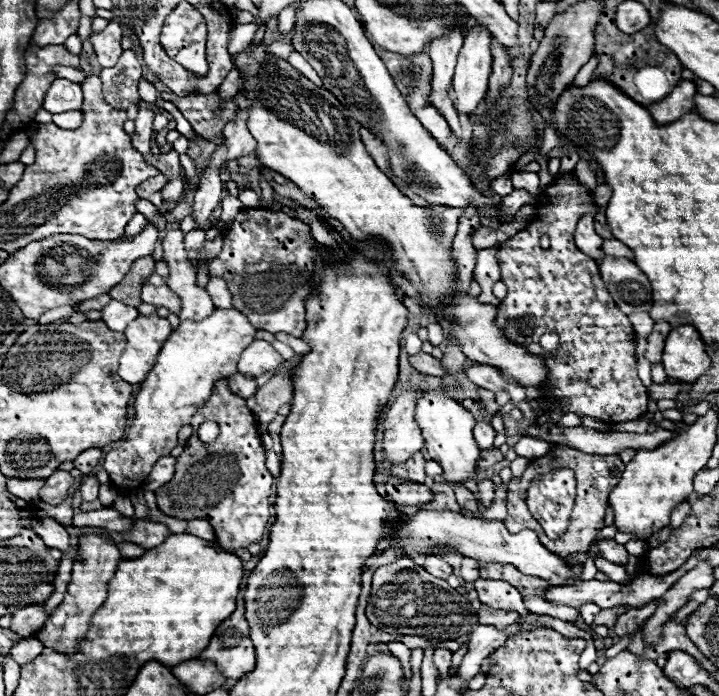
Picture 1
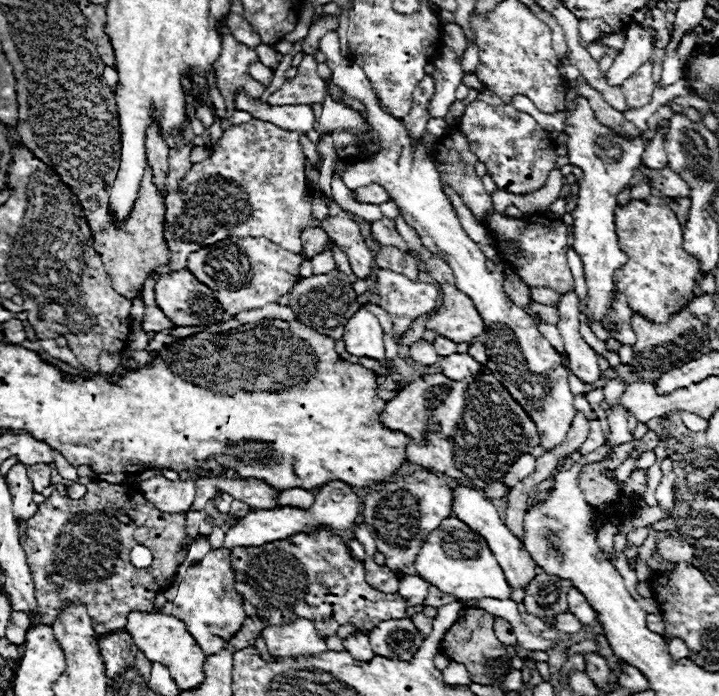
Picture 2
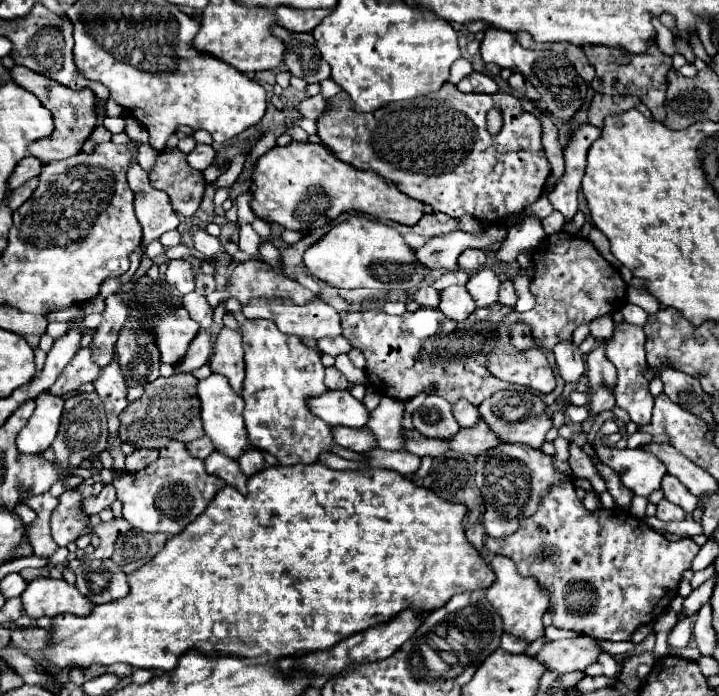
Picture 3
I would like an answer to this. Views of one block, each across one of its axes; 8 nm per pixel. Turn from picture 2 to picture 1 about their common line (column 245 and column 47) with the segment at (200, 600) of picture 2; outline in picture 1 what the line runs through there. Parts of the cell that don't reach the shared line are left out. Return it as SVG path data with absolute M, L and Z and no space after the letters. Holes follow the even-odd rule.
M44 604L20 606L12 614L10 630L16 630L16 634L20 634L22 638L32 638L36 632L40 632L44 628L44 624L46 624L48 618L50 618L50 614L46 612Z

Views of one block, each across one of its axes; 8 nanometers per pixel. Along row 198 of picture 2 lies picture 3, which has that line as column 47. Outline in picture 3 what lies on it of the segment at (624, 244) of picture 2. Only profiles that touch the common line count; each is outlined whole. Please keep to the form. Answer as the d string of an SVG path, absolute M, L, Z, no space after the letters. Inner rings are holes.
M296 464L296 466L266 466L256 476L248 478L248 494L242 496L232 486L224 486L208 504L208 508L192 522L188 528L184 528L180 534L172 536L168 544L148 562L144 568L138 568L128 576L130 594L112 600L108 604L94 606L88 616L56 616L52 620L50 630L50 646L40 652L40 662L48 666L54 672L70 670L70 668L90 668L92 664L114 664L114 662L126 662L134 668L152 668L160 672L174 670L178 666L178 658L186 654L188 650L198 650L204 656L240 656L250 658L250 664L268 664L276 662L278 658L318 652L318 650L330 650L340 640L364 632L372 624L386 624L392 618L396 618L402 610L412 610L416 616L434 612L442 608L454 594L468 592L468 590L486 590L494 584L496 576L488 562L482 560L480 552L466 540L464 534L464 516L468 508L464 504L454 504L448 500L442 500L432 490L416 486L410 478L400 476L392 470L330 470L322 464Z

